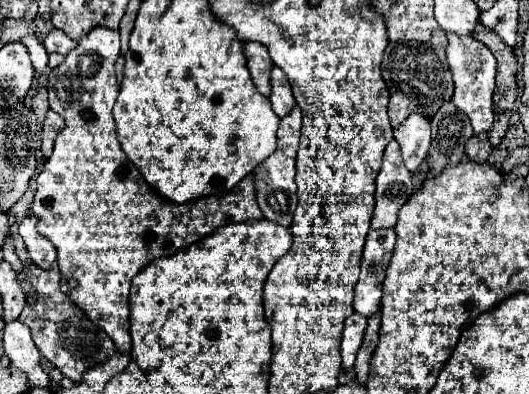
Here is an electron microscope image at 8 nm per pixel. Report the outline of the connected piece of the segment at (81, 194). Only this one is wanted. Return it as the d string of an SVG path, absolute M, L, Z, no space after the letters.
M94 27L88 35L78 41L78 47L66 55L66 61L48 73L48 101L50 109L64 117L66 127L58 133L54 143L54 153L46 161L42 173L36 179L36 197L32 203L32 215L40 219L38 231L48 237L58 249L58 265L64 279L76 279L78 287L70 291L70 299L92 319L94 325L102 327L122 353L130 353L130 307L128 293L132 277L150 265L158 257L168 257L178 249L192 245L214 233L218 227L236 221L262 219L262 211L256 203L254 175L244 177L232 191L224 197L200 197L186 201L182 205L170 203L160 197L142 177L142 173L132 165L132 161L122 153L116 123L112 117L112 107L118 97L118 81L114 75L114 63L120 57L120 33L106 27Z

